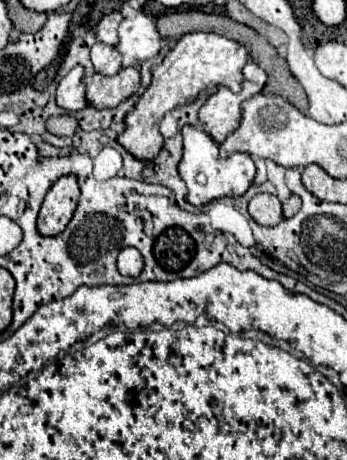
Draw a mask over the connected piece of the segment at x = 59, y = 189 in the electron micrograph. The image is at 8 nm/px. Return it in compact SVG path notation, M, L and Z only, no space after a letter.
M73 174L59 178L47 192L39 212L37 228L43 236L55 236L65 230L79 202L79 184Z

